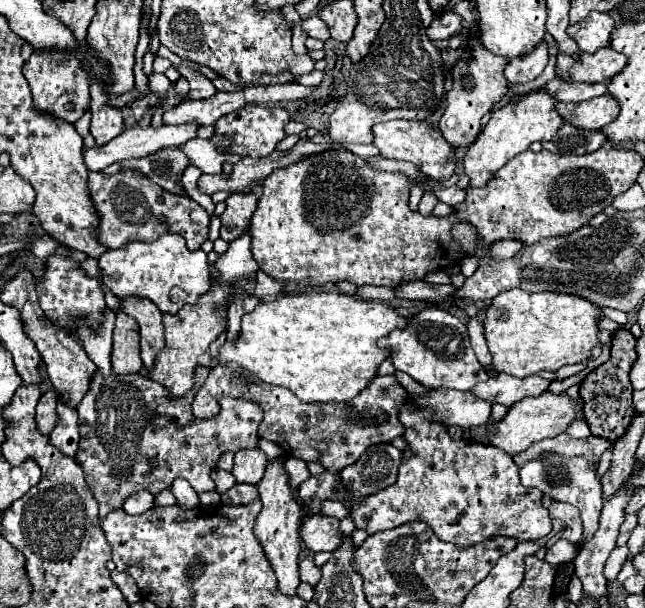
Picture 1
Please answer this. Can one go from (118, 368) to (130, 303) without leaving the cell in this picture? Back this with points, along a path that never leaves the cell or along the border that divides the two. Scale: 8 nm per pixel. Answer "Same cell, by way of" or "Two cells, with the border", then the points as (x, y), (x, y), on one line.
Two cells, with the border (120, 310), (135, 318), (140, 326), (140, 355), (144, 364), (143, 372)

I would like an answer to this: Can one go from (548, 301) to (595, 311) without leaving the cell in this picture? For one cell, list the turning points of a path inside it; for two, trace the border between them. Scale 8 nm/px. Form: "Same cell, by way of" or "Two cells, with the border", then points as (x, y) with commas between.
Same cell, by way of (555, 307)

